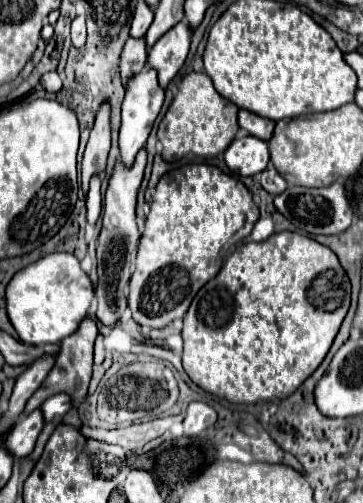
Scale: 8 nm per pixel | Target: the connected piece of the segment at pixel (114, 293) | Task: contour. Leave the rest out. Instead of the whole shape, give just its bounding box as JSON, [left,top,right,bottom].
[97,148,147,324]

